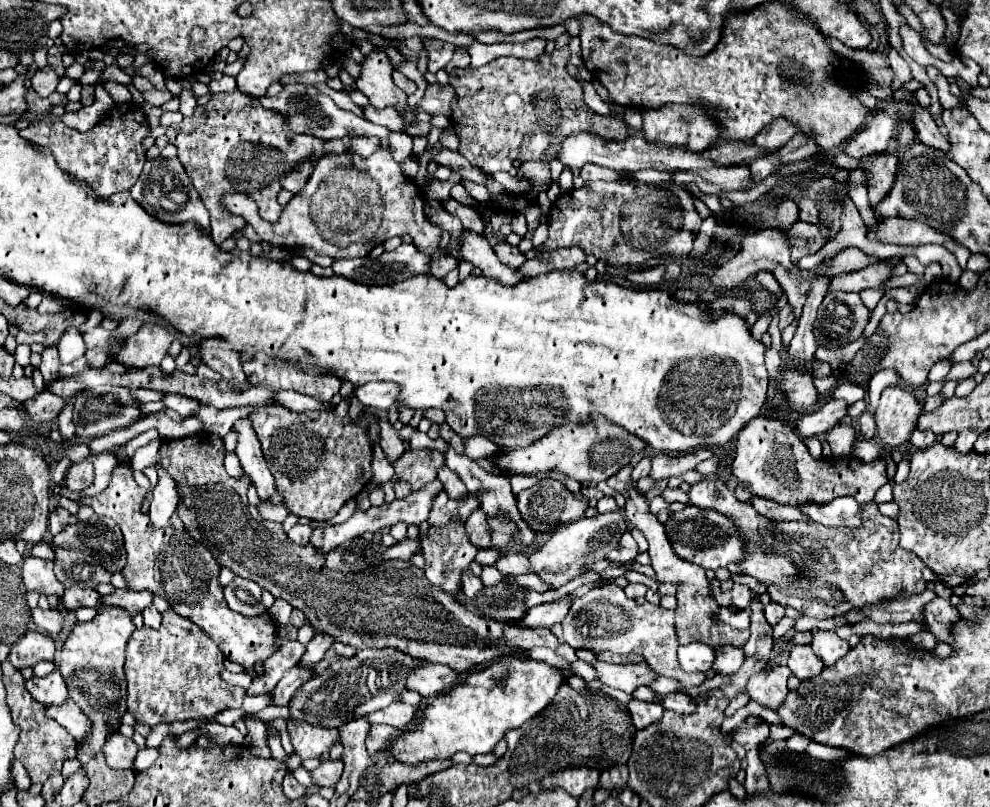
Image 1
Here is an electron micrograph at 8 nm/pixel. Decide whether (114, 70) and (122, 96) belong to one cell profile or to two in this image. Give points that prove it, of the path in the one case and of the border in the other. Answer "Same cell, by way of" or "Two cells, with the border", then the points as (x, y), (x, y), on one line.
Two cells, with the border (103, 85), (108, 83), (108, 81), (116, 81), (117, 83), (121, 83), (121, 85), (126, 85)

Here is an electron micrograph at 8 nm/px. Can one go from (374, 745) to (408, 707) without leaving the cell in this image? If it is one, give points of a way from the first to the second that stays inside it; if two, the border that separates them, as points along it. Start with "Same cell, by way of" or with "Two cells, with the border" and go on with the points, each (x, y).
Two cells, with the border (373, 724), (389, 725), (393, 728), (398, 728), (404, 731)

